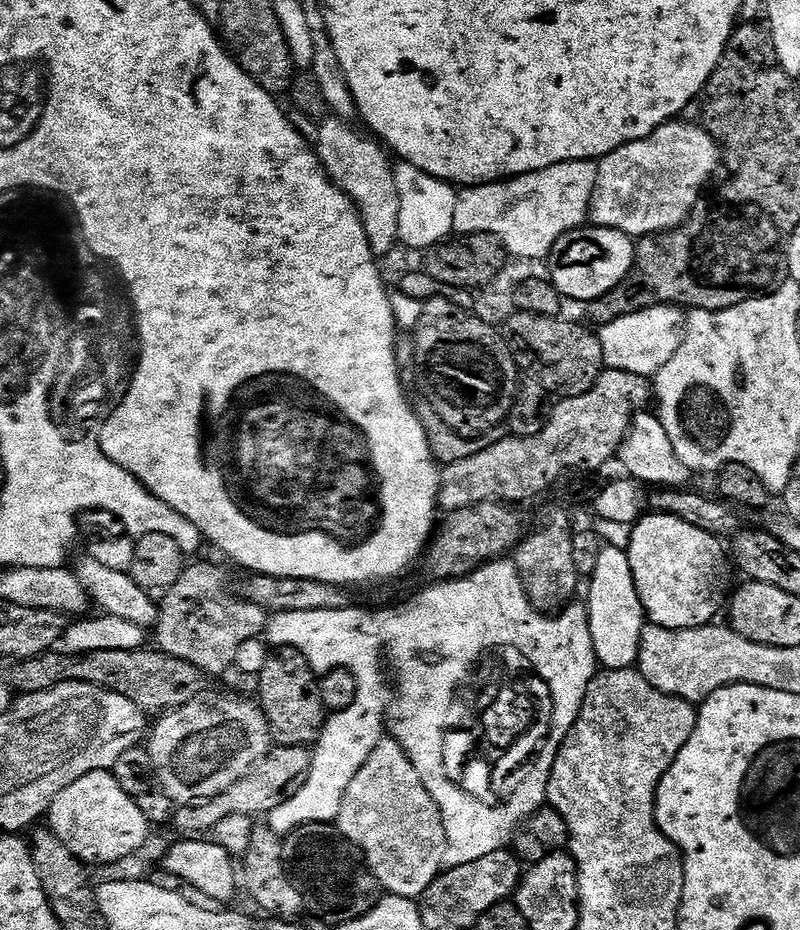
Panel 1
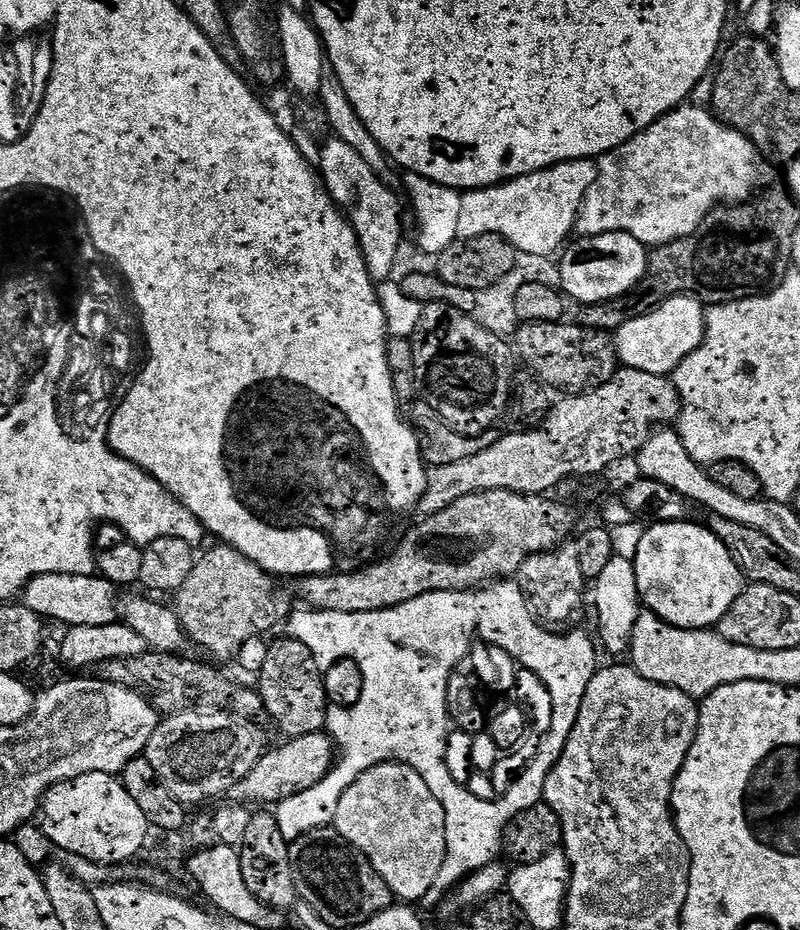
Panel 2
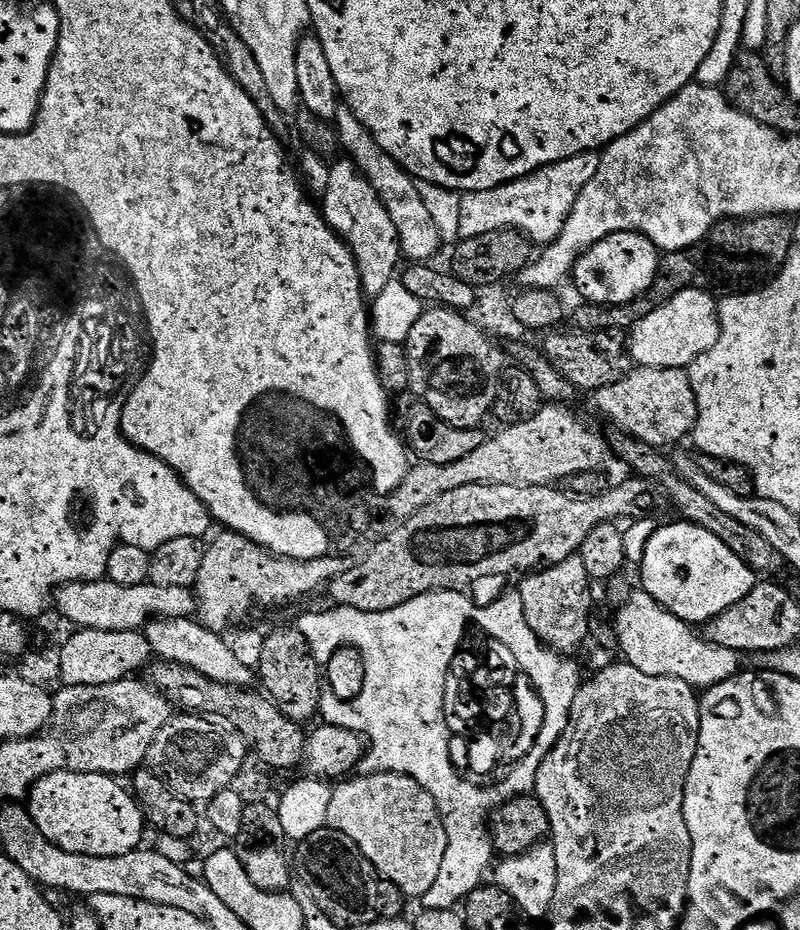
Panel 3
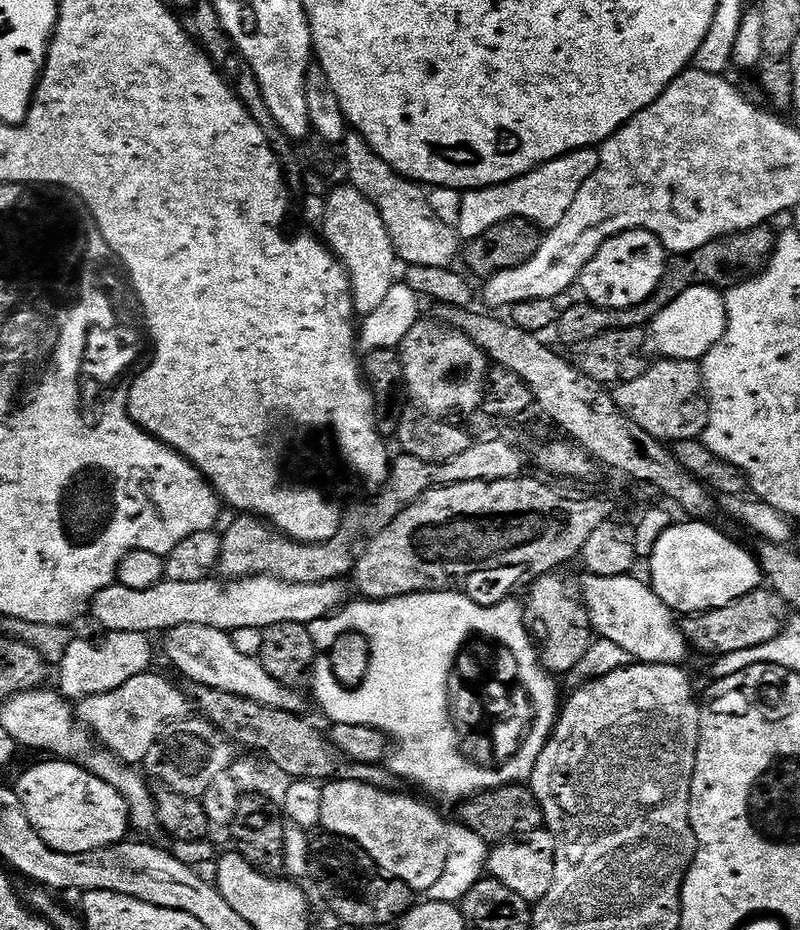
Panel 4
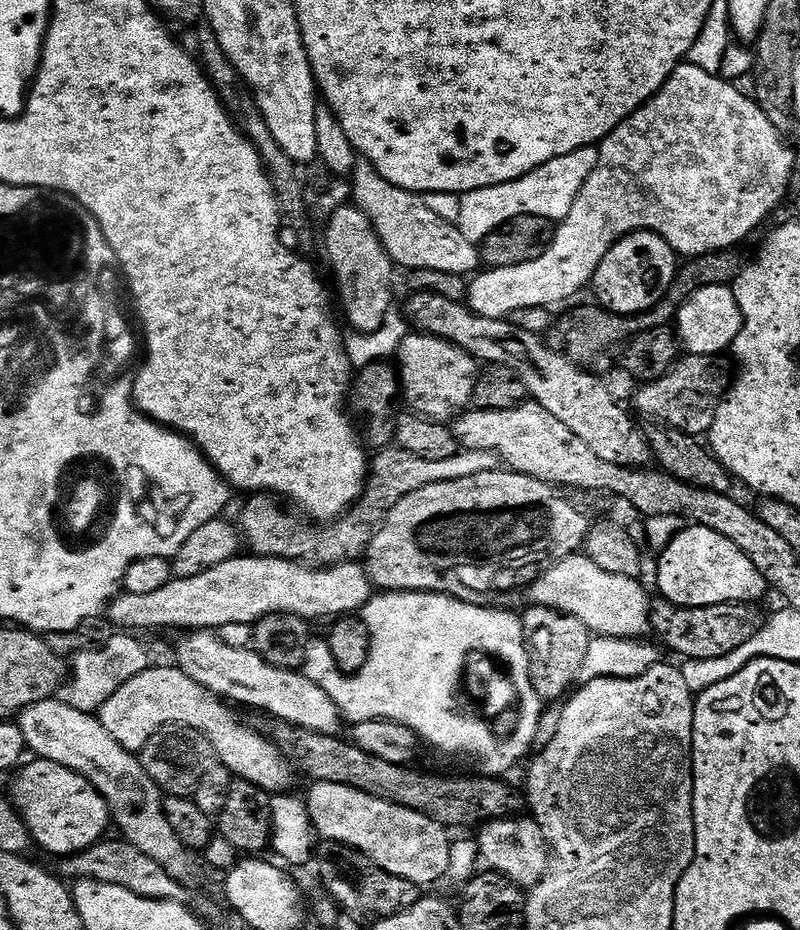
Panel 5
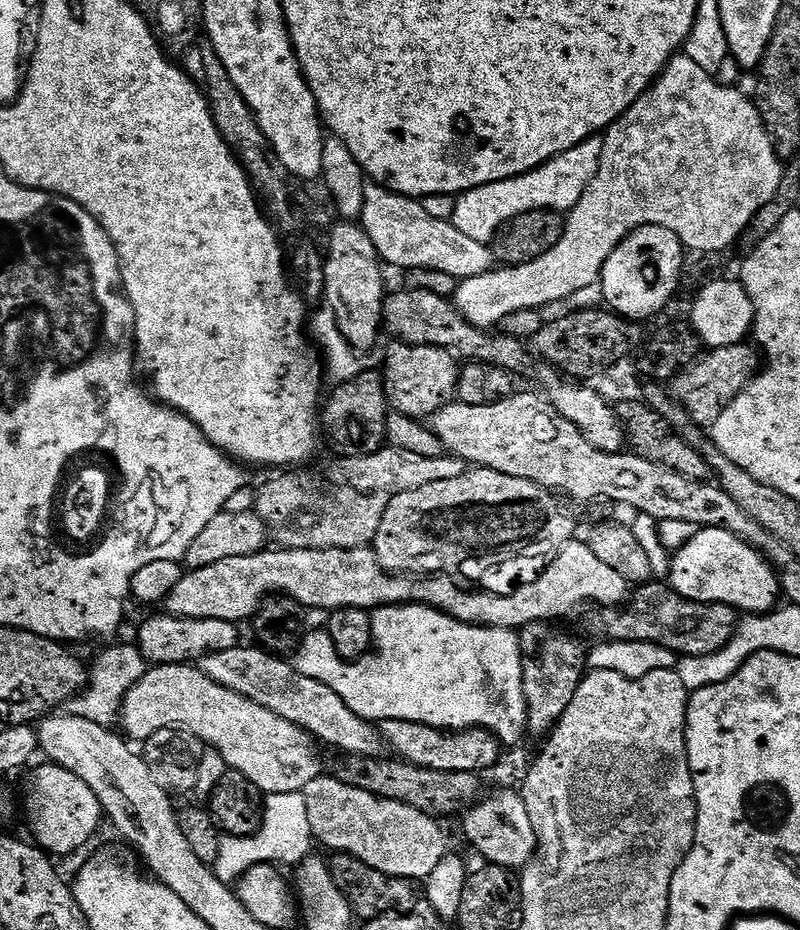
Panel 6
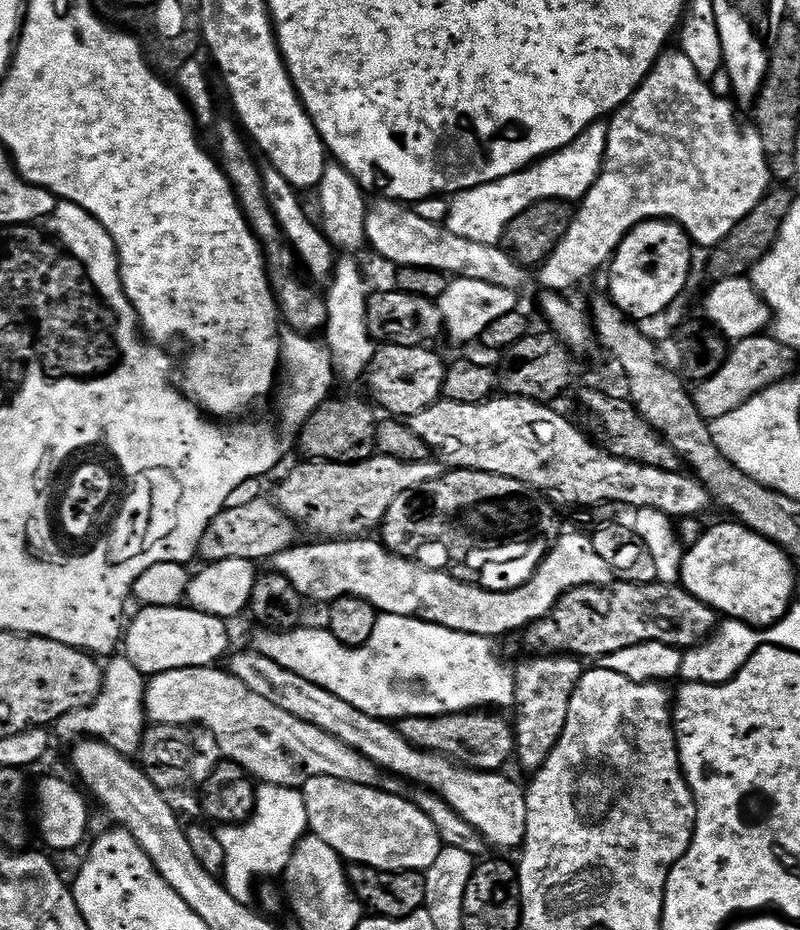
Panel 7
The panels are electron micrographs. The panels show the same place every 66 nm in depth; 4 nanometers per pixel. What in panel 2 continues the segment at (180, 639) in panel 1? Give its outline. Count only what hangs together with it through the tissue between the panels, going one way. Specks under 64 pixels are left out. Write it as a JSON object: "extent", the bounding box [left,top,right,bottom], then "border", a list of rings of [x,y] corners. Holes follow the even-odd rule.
{"extent":[174,546,294,660],"border":[[[219,546],[203,553],[197,559],[194,570],[190,570],[190,578],[186,578],[186,582],[174,596],[176,614],[180,617],[180,625],[183,626],[187,639],[191,643],[193,640],[198,647],[205,648],[210,655],[217,656],[220,660],[228,660],[231,656],[232,659],[239,657],[242,646],[250,642],[250,638],[268,634],[275,624],[283,625],[294,611],[291,598],[282,589],[276,588],[275,583],[277,581],[272,573],[246,558],[246,554],[236,548]]]}

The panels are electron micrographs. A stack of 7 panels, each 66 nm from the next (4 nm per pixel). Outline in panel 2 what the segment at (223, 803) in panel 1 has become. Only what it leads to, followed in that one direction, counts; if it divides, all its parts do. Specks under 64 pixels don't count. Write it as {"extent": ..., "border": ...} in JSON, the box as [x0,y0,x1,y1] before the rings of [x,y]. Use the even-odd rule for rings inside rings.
{"extent":[231,731,338,806],"border":[[[327,731],[293,736],[283,741],[281,748],[269,747],[264,755],[231,790],[233,801],[247,802],[252,806],[275,806],[286,798],[294,798],[294,794],[302,794],[302,790],[310,790],[326,774],[332,770],[332,765],[338,759],[338,749]]]}

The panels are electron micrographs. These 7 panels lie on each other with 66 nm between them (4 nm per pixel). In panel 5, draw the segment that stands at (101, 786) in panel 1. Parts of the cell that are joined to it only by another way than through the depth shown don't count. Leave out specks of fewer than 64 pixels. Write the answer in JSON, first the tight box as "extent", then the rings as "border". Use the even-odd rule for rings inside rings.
{"extent":[10,758,110,858],"border":[[[36,758],[31,762],[33,764],[25,763],[15,773],[10,799],[16,813],[24,819],[35,847],[45,848],[52,856],[67,858],[105,839],[108,824],[110,828],[110,813],[96,787],[86,782],[82,774],[53,760]]]}

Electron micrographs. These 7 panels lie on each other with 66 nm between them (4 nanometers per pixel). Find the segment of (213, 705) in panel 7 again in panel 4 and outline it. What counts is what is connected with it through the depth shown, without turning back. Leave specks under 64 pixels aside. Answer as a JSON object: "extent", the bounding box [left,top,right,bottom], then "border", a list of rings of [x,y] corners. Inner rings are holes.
{"extent":[74,671,190,766],"border":[[[146,671],[138,678],[130,678],[126,686],[86,698],[74,708],[76,719],[93,737],[117,760],[123,760],[129,766],[143,765],[144,758],[150,754],[150,746],[160,739],[165,729],[190,716],[187,695],[179,692],[166,677],[155,676],[154,673]]]}

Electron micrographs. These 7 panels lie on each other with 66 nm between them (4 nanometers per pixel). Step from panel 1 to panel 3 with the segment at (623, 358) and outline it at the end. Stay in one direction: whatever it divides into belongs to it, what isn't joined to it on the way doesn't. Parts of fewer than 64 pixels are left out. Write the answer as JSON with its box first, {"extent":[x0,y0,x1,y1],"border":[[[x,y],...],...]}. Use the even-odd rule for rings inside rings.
{"extent":[627,288,720,369],"border":[[[697,288],[682,290],[670,302],[666,302],[654,314],[646,314],[642,322],[638,322],[630,329],[632,340],[627,341],[629,352],[632,353],[633,365],[642,368],[683,368],[687,369],[702,354],[706,354],[720,337],[720,309],[718,300],[711,291],[703,292]]]}

